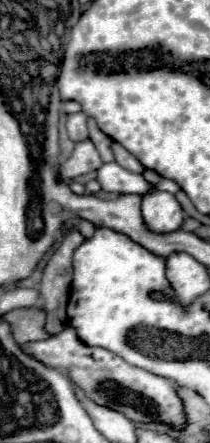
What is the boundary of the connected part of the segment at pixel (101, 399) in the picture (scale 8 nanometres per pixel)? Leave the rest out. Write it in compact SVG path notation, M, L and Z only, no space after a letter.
M69 325L61 333L51 335L45 341L31 341L23 345L23 351L49 367L61 369L77 387L81 387L87 393L89 399L93 399L95 403L107 405L115 411L121 411L125 417L129 417L131 421L139 425L151 423L151 421L169 423L173 427L185 425L183 403L175 393L173 381L167 381L149 371L133 367L103 347L83 345L75 329L71 329Z

